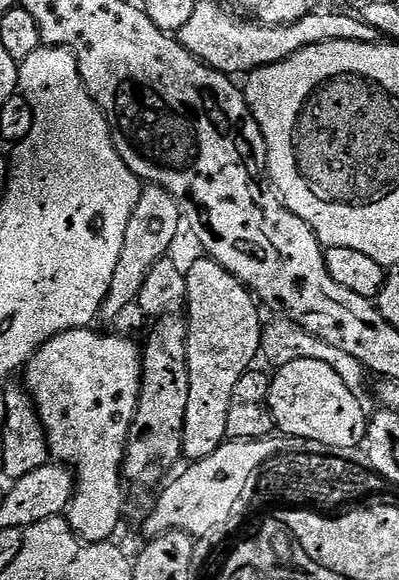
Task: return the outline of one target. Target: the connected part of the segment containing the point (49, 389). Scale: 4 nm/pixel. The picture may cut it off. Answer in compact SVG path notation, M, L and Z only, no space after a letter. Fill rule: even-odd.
M92 327L76 328L51 337L25 365L23 384L41 416L50 457L75 470L75 491L67 509L69 525L85 543L103 544L112 537L109 535L116 530L125 508L125 488L121 480L125 448L129 445L129 431L141 393L142 349L125 336L93 331Z

